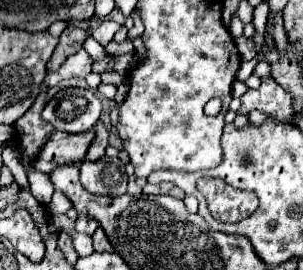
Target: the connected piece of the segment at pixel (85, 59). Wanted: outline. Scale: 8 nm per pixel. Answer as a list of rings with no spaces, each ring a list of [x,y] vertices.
[[[82,48],[82,50],[78,50],[76,54],[68,56],[66,62],[60,66],[58,72],[50,72],[50,74],[44,78],[44,82],[46,82],[48,86],[56,86],[60,80],[72,77],[86,78],[90,72],[92,72],[92,58],[90,58],[88,52]]]

